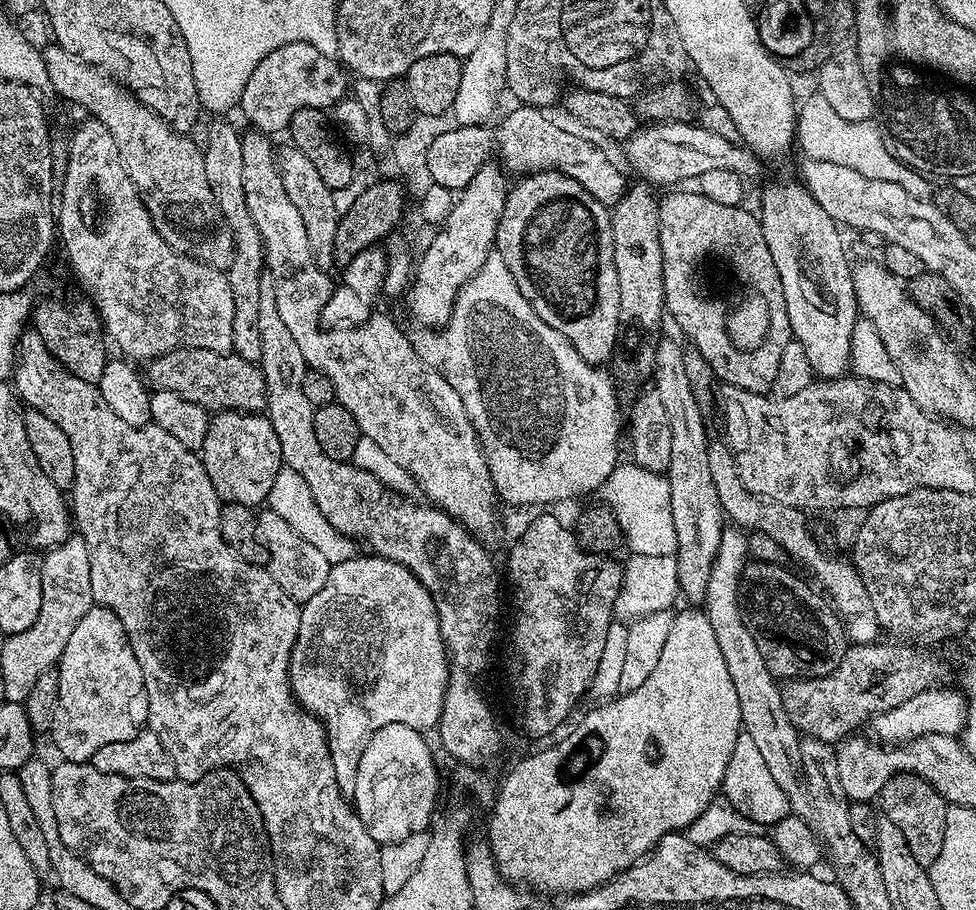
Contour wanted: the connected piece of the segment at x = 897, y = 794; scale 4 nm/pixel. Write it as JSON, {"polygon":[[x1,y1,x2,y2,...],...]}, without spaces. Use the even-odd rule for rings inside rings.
{"polygon":[[904,772,901,776,890,778,890,782,882,786,878,808,883,819,894,822,894,826,902,830,910,846,910,854,914,854,914,858,922,867,931,869,938,854,942,854,942,841,946,839,946,814,950,810,950,805,942,798,942,794,938,794,938,790,934,790,934,786,921,776]]}

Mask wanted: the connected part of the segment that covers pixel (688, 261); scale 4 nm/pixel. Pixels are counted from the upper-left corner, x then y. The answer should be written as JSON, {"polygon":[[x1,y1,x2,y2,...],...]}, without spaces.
{"polygon":[[688,190,685,196,663,196,660,202,660,241,662,242,662,278,664,279,664,306,667,315,688,335,693,349,712,367,713,377,717,381,733,384,742,390,771,393,774,377,778,374,778,362,782,359,782,350,786,350,786,342,793,339,790,318,786,314,786,298,782,290,782,278,778,278,778,266,774,266,774,258,770,254,770,246,766,246,766,238,762,234,762,226,755,211,747,212,747,207,735,204,722,206,711,198,702,198,702,194]]}

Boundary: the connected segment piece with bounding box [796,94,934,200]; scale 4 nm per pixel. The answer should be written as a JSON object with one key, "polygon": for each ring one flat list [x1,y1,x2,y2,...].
{"polygon":[[812,94,805,100,803,97,796,117,796,134,799,143,804,143,805,150,815,159,838,162,838,166,850,166,850,170,858,170,858,174,864,174,866,178,894,182,919,200,929,199,934,191,932,181,902,161,893,158,884,144,884,133,872,120,846,122,846,118,838,118,830,102,826,102,826,98,818,94]]}

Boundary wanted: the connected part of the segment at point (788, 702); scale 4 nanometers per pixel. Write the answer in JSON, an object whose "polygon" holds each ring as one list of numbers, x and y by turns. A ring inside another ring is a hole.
{"polygon":[[884,642,875,644,852,644,844,651,840,665,830,674,813,680,789,680,780,689,782,706,786,706,786,714,801,737,812,736,827,744,837,742,853,735,867,725,876,716,902,706,902,702,910,702,914,694,922,694,926,690,937,687,948,676,948,668,936,656,927,656,924,652,915,652,915,647,904,642,896,642,893,648,887,648]]}

